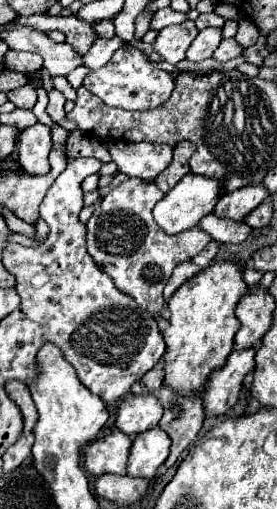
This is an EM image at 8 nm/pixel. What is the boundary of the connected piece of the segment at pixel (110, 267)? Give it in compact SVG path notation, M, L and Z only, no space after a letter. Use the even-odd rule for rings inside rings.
M133 177L111 189L87 221L87 251L95 263L113 279L119 291L133 297L139 307L151 315L157 315L165 303L163 287L167 285L171 271L179 263L189 261L201 253L203 247L211 241L211 237L199 227L177 235L161 231L151 215L155 203L161 199L163 193L155 183Z

